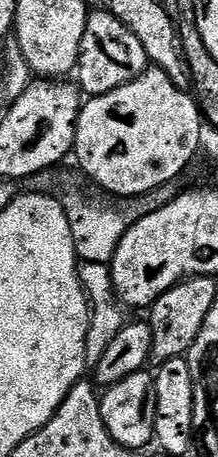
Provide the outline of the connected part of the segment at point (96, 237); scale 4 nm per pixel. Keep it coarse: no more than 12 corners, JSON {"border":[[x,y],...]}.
{"border":[[184,192],[62,194],[80,262],[110,266],[125,231]]}

